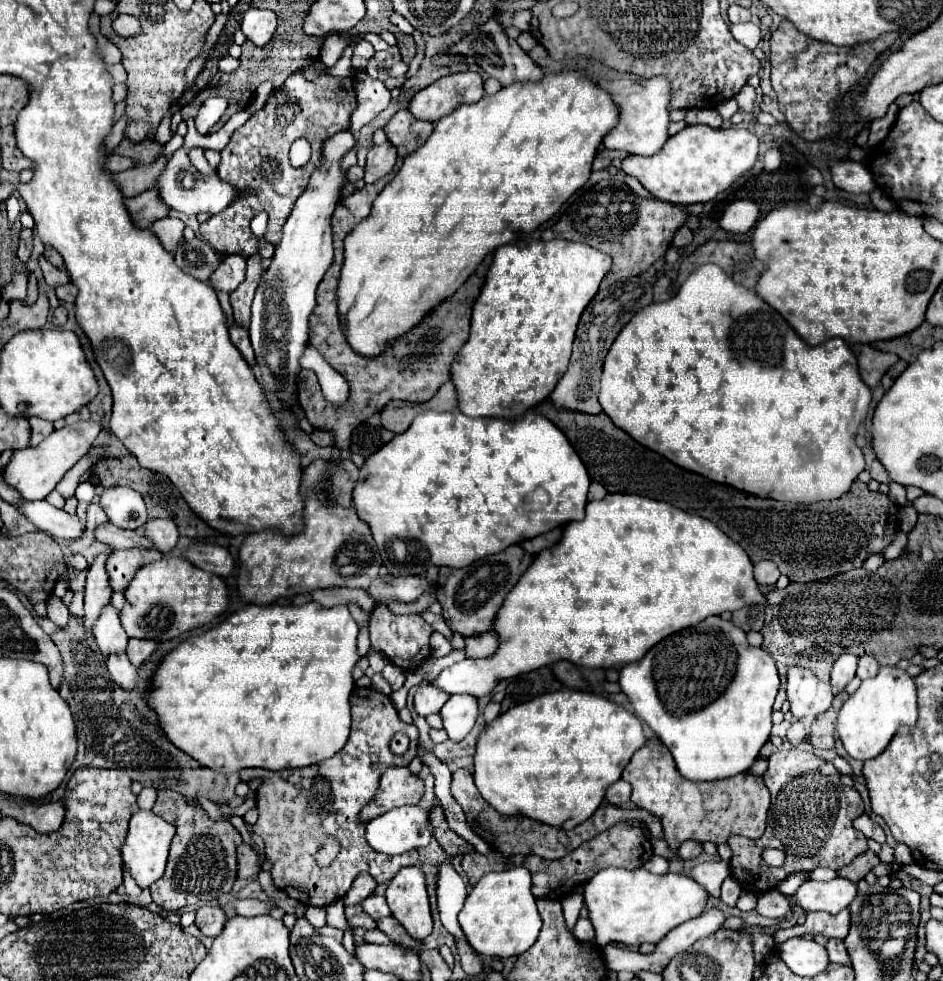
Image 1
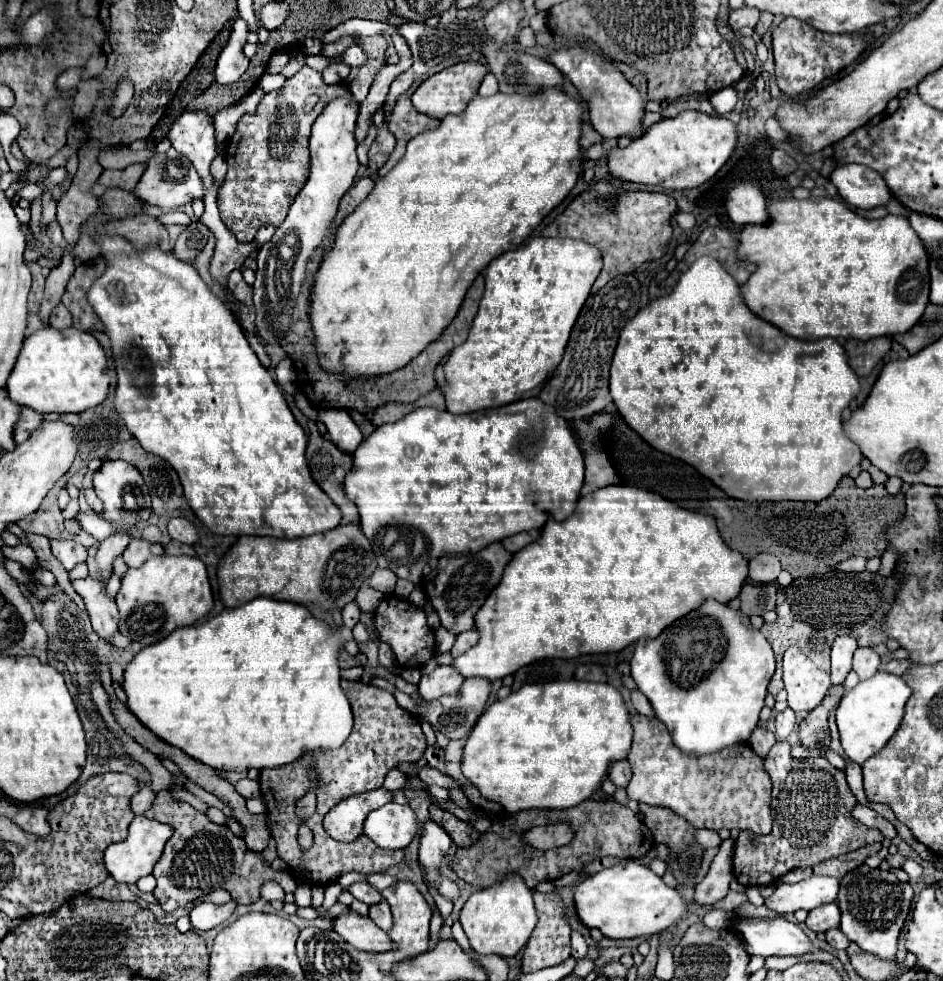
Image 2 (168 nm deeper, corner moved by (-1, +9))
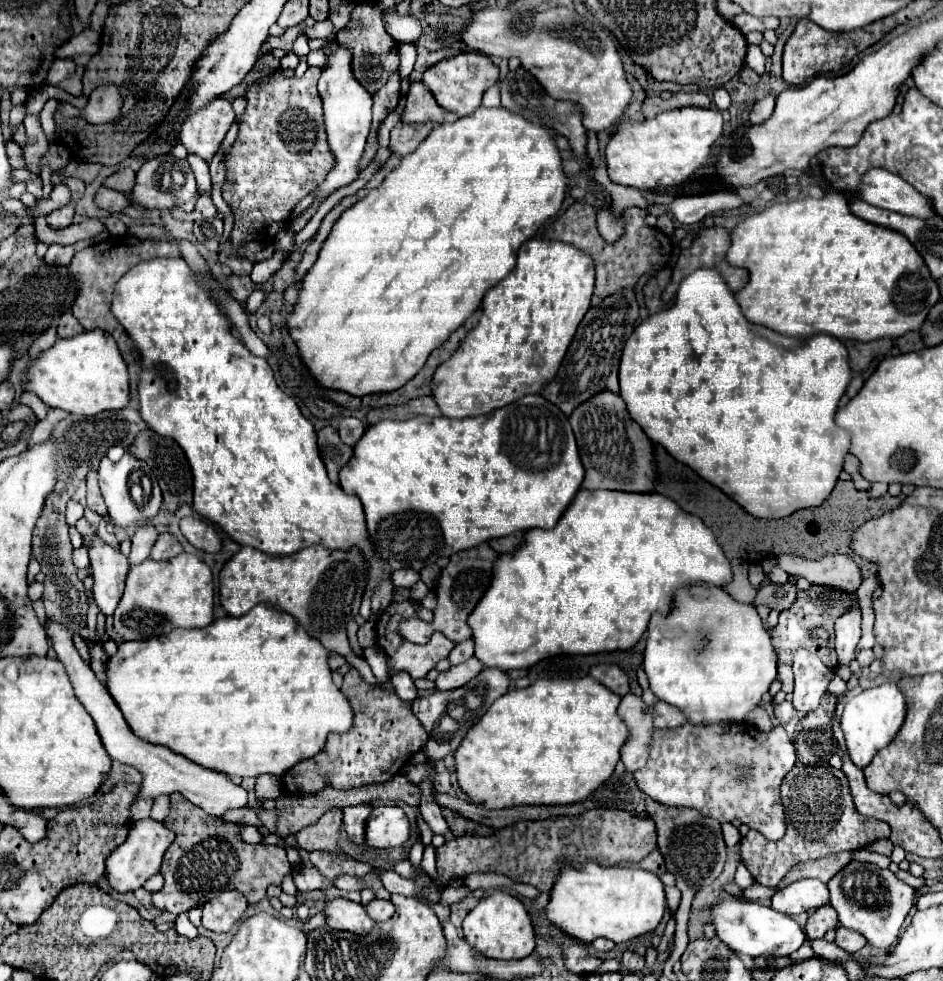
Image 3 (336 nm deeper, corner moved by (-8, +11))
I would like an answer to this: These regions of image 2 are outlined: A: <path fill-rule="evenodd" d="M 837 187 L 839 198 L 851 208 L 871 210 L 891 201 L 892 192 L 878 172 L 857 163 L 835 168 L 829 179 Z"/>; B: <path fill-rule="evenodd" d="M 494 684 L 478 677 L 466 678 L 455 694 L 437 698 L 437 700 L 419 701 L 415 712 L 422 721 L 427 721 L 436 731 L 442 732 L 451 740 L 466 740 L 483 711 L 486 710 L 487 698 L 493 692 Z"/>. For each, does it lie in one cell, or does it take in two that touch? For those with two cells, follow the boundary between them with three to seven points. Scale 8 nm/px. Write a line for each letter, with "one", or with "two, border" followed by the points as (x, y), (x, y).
A: one
B: one

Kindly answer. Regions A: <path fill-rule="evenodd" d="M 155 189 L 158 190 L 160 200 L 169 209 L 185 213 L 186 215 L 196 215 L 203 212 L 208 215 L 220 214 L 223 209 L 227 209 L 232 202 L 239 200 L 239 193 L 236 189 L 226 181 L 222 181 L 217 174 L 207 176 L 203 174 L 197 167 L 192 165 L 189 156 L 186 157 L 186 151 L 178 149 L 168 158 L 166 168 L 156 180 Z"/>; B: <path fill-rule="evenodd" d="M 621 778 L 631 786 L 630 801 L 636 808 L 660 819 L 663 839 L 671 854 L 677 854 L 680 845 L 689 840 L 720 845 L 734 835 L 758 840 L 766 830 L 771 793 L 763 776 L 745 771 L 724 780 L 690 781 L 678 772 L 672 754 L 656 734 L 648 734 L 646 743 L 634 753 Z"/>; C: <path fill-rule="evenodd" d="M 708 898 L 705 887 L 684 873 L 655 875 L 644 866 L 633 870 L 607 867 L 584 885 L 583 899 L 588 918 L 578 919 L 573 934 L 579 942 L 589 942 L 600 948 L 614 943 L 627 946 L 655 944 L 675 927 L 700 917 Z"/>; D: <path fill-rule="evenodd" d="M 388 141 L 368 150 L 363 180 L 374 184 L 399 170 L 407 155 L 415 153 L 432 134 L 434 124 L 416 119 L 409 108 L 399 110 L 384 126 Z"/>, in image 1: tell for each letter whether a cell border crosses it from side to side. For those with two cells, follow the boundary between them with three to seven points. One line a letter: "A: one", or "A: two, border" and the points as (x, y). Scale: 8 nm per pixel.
A: one
B: one
C: two, border (588, 917), (595, 932), (595, 943)
D: two, border (388, 141), (394, 145), (396, 150), (394, 170)

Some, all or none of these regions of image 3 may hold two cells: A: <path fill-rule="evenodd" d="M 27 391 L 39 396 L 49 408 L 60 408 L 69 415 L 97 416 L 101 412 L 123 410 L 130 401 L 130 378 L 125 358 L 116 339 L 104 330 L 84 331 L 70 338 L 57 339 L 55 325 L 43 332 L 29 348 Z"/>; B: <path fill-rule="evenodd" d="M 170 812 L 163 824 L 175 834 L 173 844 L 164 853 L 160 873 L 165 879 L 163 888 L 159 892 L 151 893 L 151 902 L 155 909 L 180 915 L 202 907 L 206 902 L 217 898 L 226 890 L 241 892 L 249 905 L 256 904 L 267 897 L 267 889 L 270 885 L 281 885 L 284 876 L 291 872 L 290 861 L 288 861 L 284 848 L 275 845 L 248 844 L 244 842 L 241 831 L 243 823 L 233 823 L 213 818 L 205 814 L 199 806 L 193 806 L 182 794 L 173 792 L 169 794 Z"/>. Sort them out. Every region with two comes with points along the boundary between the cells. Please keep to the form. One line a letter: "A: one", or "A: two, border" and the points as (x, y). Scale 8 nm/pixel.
A: two, border (56, 338), (53, 344), (29, 365)
B: one

